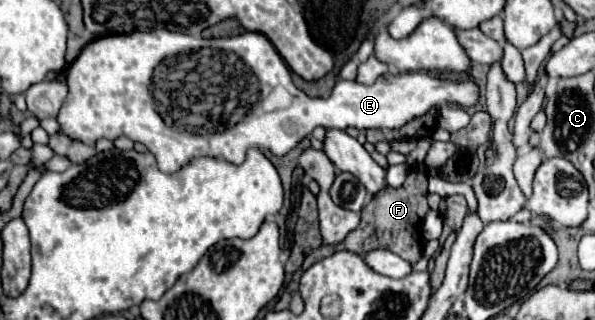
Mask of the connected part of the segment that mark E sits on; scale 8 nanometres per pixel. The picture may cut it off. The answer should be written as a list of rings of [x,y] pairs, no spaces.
[[[167,29],[97,37],[83,47],[81,55],[69,67],[67,87],[67,101],[57,115],[61,135],[85,145],[95,145],[99,139],[115,141],[117,137],[129,137],[135,143],[143,143],[157,157],[163,173],[177,173],[195,157],[221,157],[233,165],[241,165],[251,147],[269,149],[273,155],[287,155],[319,125],[325,129],[399,129],[441,103],[465,107],[475,105],[479,99],[479,89],[471,81],[443,81],[429,73],[385,73],[373,85],[339,81],[327,99],[309,97],[293,85],[289,67],[273,43],[263,33],[253,31],[223,39],[195,39]]]

